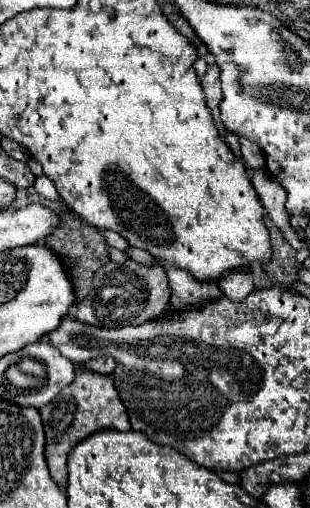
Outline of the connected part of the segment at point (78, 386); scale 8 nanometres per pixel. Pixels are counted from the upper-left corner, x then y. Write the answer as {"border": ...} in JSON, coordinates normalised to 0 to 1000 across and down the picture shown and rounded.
{"border":[[[245,719],[245,746],[219,762],[206,762],[181,778],[181,785],[168,785],[168,793],[155,793],[148,801],[129,801],[123,809],[135,817],[142,852],[148,852],[148,907],[155,907],[161,939],[200,963],[213,963],[219,955],[213,907],[239,876],[252,876],[265,864],[290,860],[297,852],[316,852],[335,844],[419,848],[419,829],[394,789],[374,778],[361,738],[284,734],[258,719]]]}

